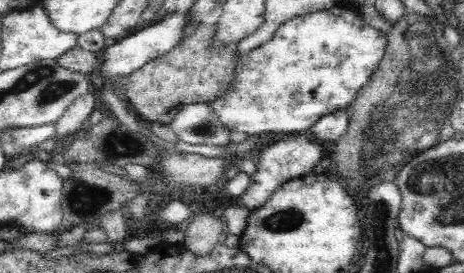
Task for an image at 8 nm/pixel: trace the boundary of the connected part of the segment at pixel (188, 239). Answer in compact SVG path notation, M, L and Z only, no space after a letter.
M196 214L187 222L184 239L181 245L195 256L209 254L217 243L217 238L223 234L224 224L217 218L207 214Z

